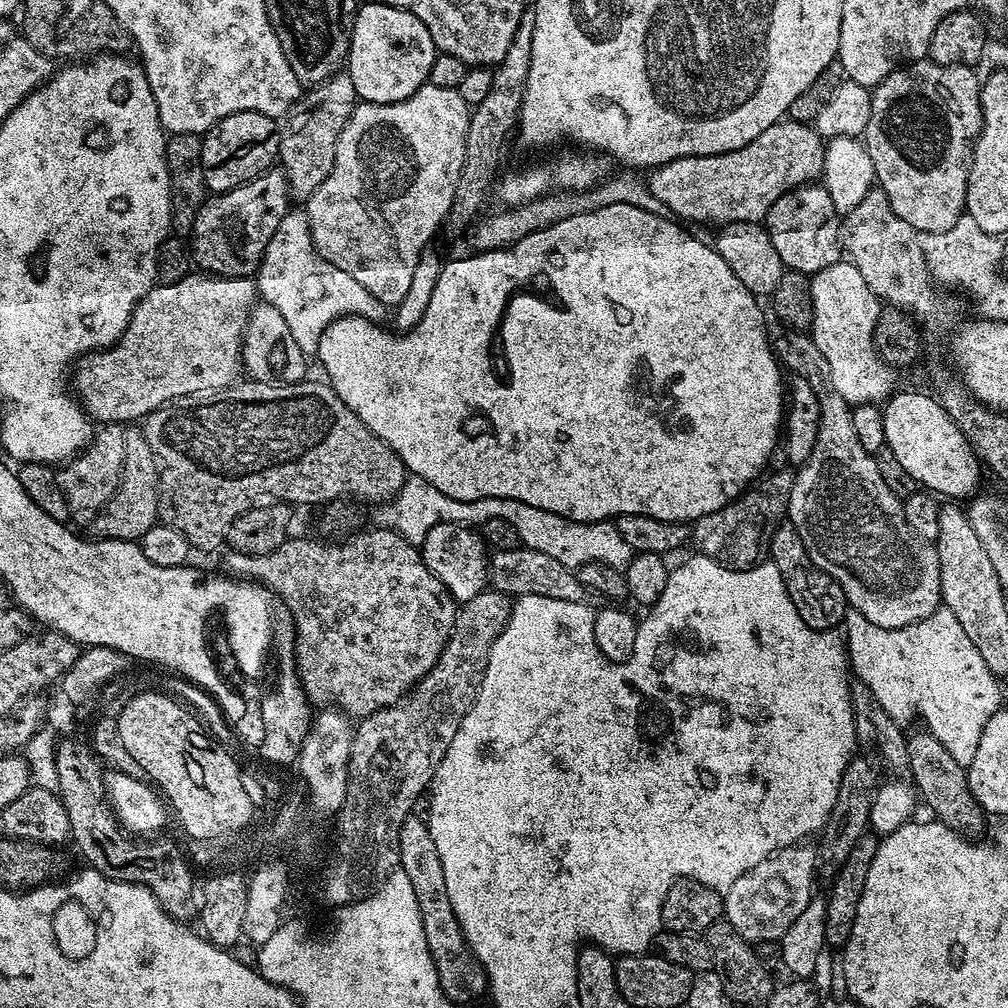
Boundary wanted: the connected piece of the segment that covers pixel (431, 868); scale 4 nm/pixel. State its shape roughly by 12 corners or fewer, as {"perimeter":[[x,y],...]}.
{"perimeter":[[428,824],[398,830],[438,982],[453,1005],[489,991]]}

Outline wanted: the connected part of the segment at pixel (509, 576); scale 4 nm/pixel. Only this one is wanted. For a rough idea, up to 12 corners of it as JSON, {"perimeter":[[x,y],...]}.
{"perimeter":[[523,546],[493,551],[491,591],[589,599],[573,569]]}

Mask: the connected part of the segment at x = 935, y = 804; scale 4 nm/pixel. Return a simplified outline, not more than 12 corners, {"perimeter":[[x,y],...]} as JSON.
{"perimeter":[[927,730],[907,737],[911,783],[939,823],[980,834],[965,765]]}

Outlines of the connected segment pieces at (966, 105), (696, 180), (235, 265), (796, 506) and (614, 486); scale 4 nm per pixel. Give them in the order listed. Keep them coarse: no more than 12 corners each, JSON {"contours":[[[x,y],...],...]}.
{"contours":[[[913,60],[871,89],[879,191],[915,232],[965,211],[975,67]],[[785,119],[680,156],[646,185],[677,221],[760,222],[821,179],[825,141]],[[263,172],[209,195],[190,252],[214,276],[251,277],[289,210]],[[831,386],[787,523],[874,626],[941,607],[906,522]],[[638,205],[343,316],[450,498],[695,522],[769,467],[757,297]]]}

